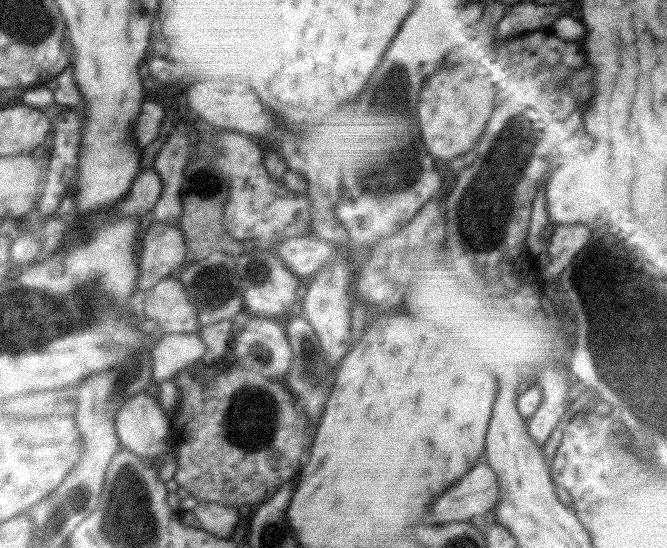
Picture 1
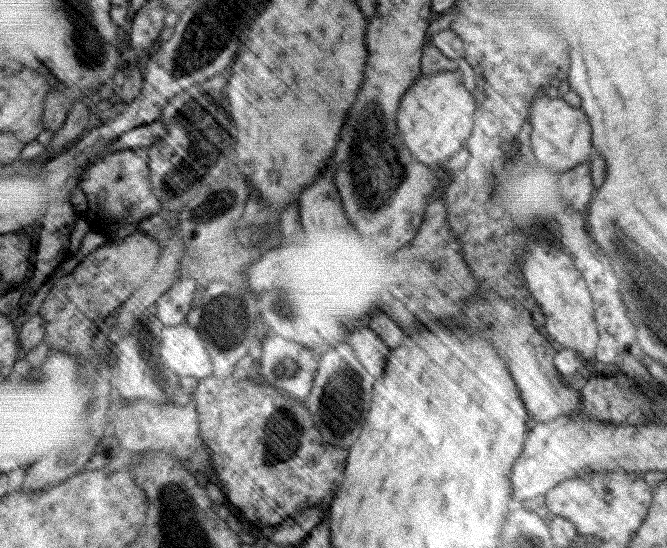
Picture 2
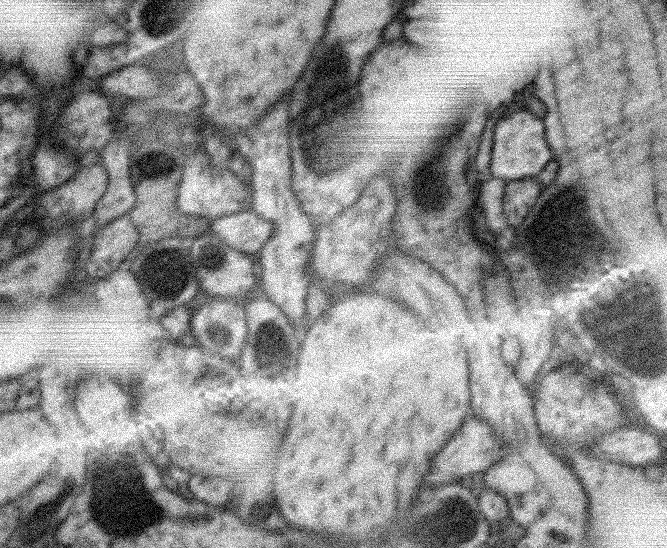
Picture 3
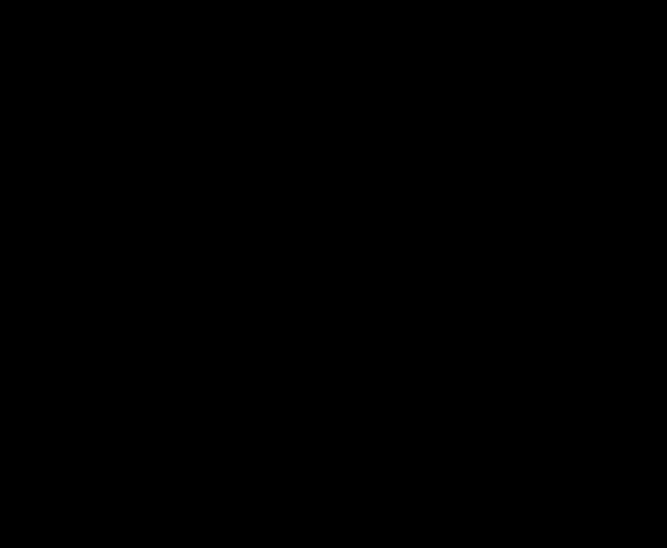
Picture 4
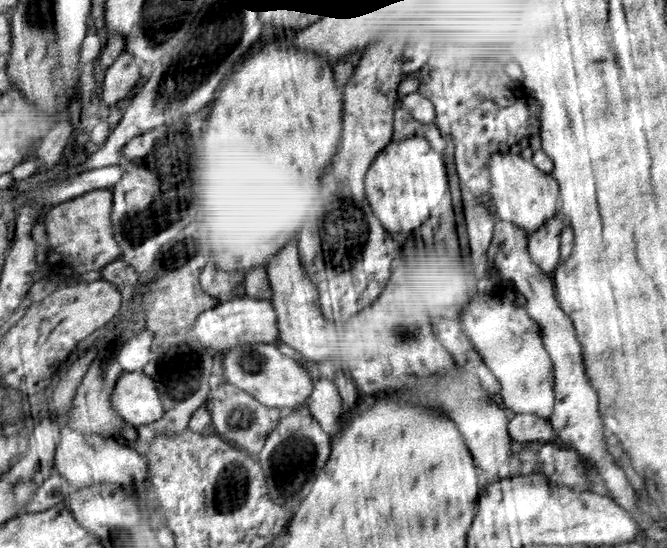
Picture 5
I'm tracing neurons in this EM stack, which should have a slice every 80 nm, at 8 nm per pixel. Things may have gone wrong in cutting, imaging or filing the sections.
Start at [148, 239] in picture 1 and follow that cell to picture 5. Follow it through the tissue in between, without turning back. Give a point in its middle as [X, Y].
[134, 355]

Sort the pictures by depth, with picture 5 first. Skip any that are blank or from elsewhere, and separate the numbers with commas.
5, 2, 3, 1

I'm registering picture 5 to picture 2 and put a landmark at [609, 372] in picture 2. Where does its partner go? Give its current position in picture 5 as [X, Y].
[562, 441]

